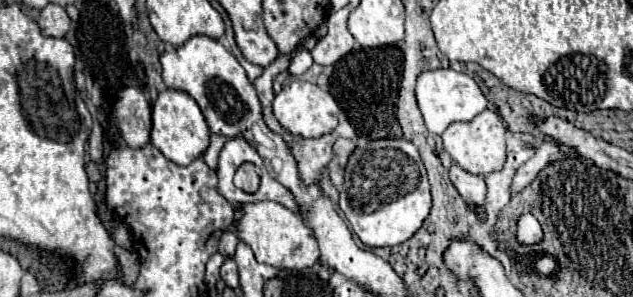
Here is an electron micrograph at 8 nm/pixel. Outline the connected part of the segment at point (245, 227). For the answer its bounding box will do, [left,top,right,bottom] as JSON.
[234,201,318,269]

